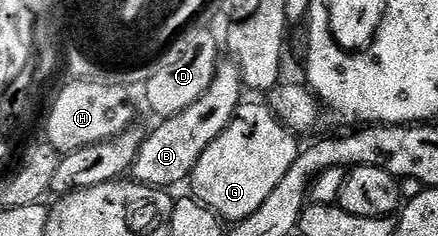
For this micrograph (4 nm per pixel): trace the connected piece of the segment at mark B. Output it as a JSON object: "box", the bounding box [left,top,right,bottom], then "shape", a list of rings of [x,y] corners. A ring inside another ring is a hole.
{"box":[131,58,246,189],"shape":[[[224,58],[216,65],[216,73],[210,82],[210,88],[192,106],[186,106],[178,114],[161,119],[160,125],[149,136],[140,141],[138,158],[132,163],[131,179],[137,184],[148,184],[152,188],[171,189],[171,184],[180,184],[191,177],[194,166],[198,166],[198,158],[202,158],[202,150],[226,130],[226,126],[234,118],[236,108],[242,103],[240,91],[246,85],[240,76],[240,68],[231,59]]]}

